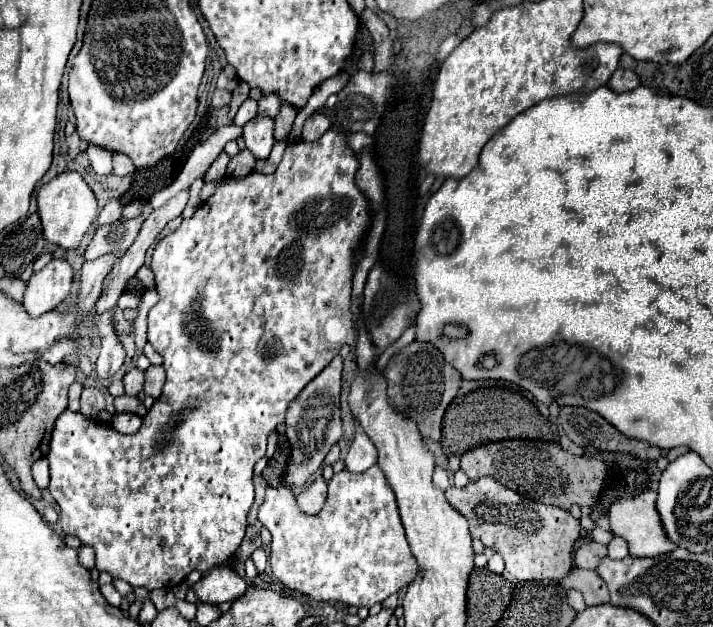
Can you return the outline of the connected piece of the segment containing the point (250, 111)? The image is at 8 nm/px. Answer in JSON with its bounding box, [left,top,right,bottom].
[234,96,258,126]

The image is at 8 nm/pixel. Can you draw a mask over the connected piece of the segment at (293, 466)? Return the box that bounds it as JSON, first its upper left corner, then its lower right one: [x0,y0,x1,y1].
[284,356,342,488]

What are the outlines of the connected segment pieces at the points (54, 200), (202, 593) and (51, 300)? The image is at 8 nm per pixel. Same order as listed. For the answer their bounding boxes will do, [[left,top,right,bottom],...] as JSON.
[[38,172,98,248],[192,564,248,604],[24,258,74,316]]

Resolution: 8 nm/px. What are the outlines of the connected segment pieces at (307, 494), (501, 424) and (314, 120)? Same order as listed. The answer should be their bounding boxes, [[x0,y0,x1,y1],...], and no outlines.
[[298,474,326,514],[442,390,556,456],[302,114,330,142]]

